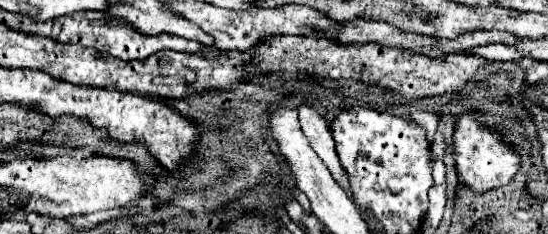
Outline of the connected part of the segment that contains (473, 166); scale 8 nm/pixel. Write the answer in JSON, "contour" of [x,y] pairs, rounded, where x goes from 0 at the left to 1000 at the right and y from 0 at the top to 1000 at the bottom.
{"contour":[[[843,491],[836,509],[825,585],[825,637],[832,662],[832,731],[839,739],[847,782],[872,825],[931,782],[949,714],[949,671],[920,603],[905,594],[901,560],[880,543],[880,517],[865,491]]]}

